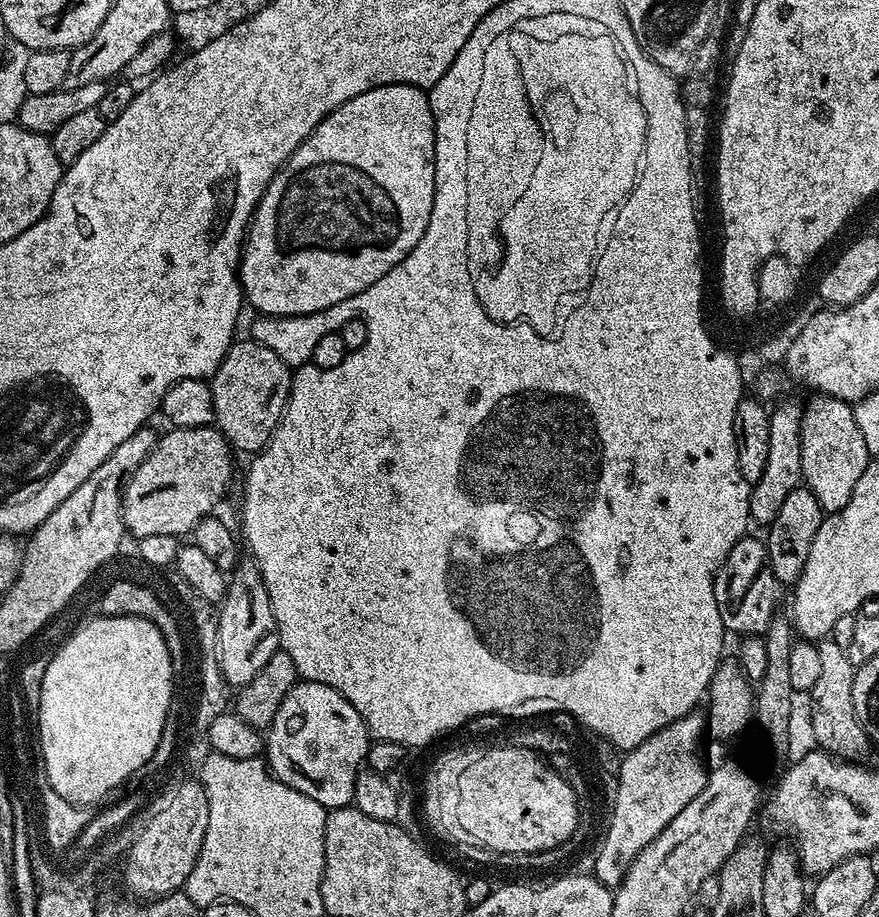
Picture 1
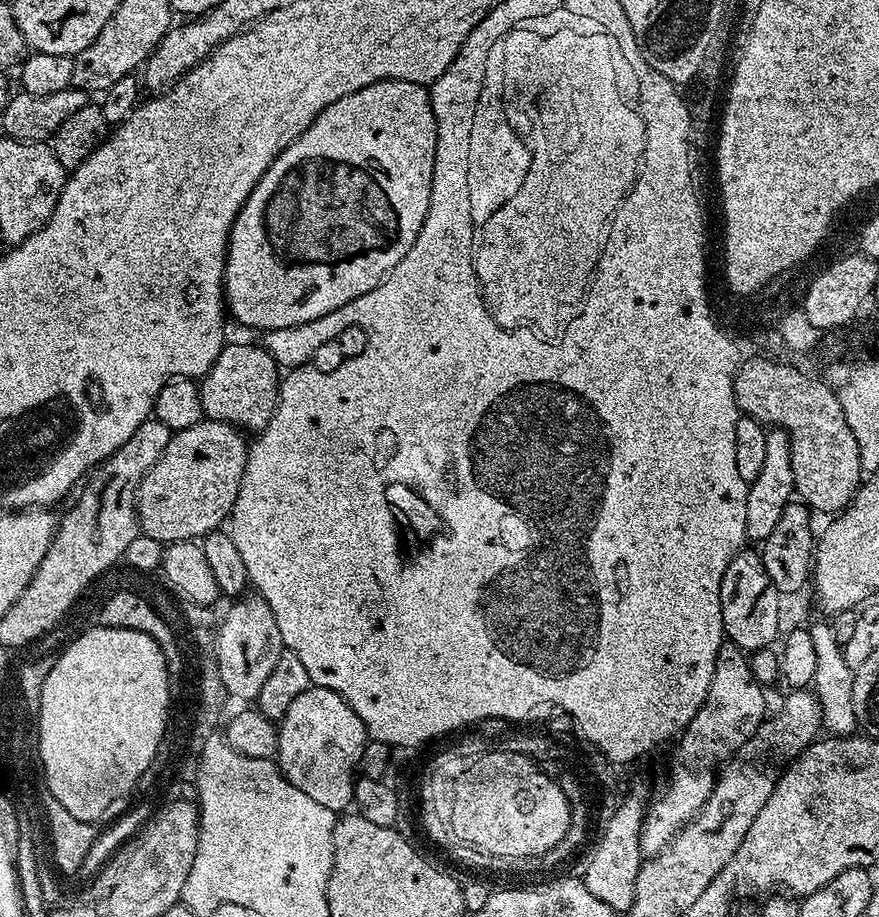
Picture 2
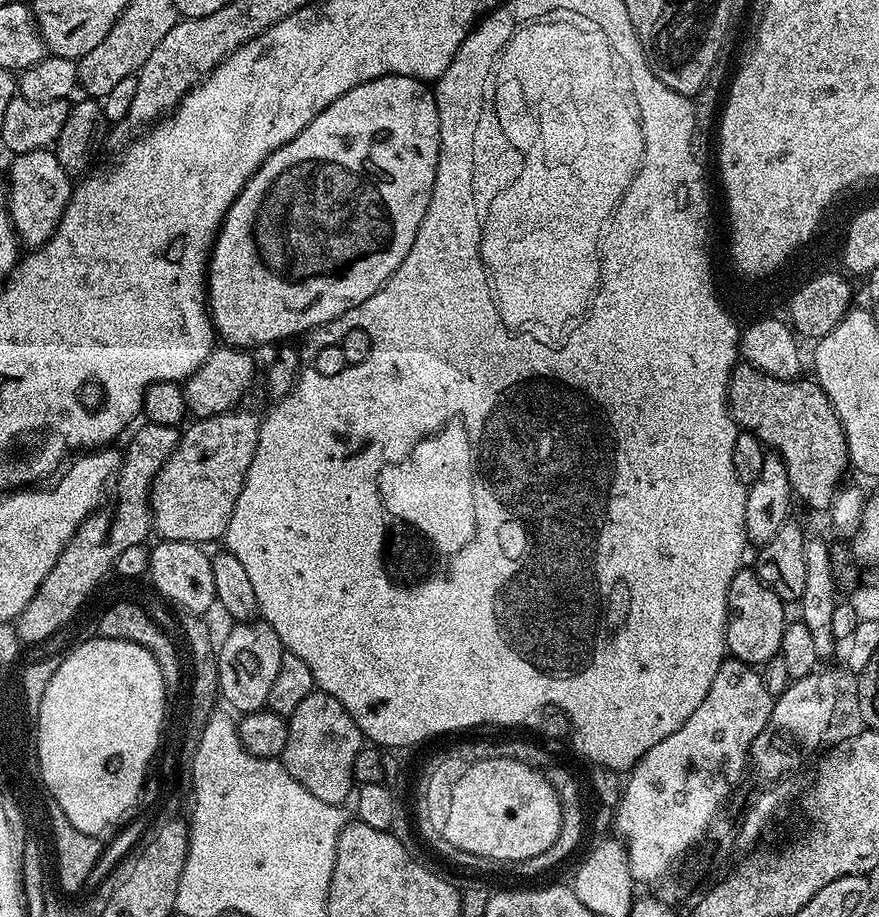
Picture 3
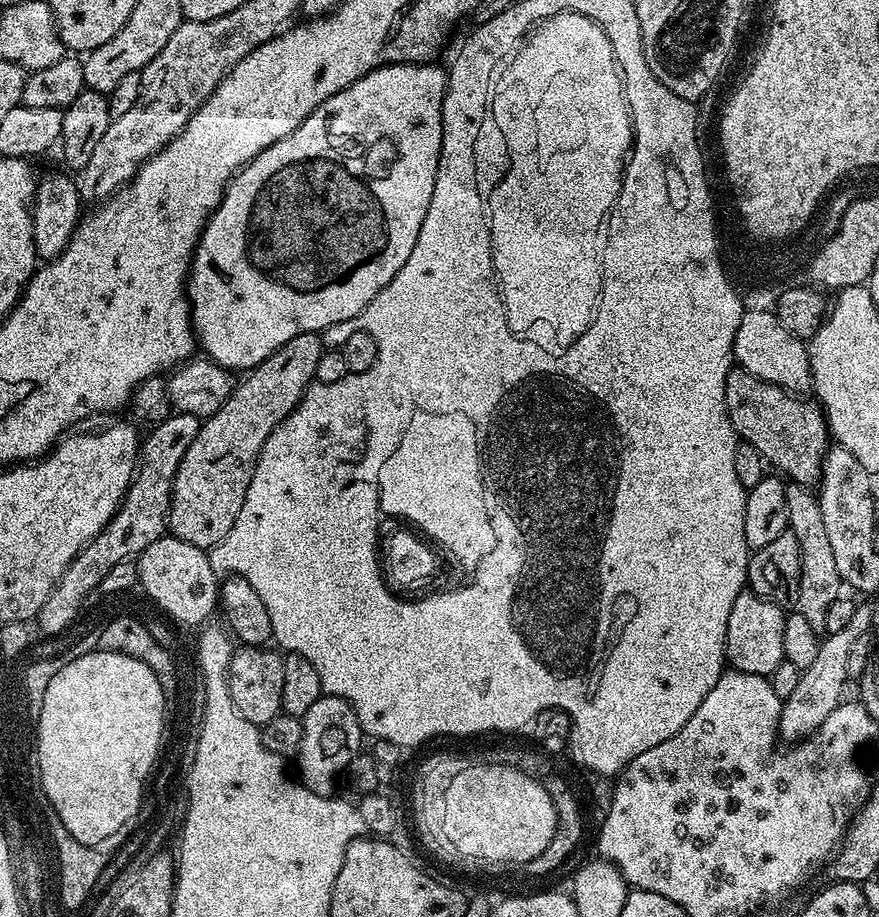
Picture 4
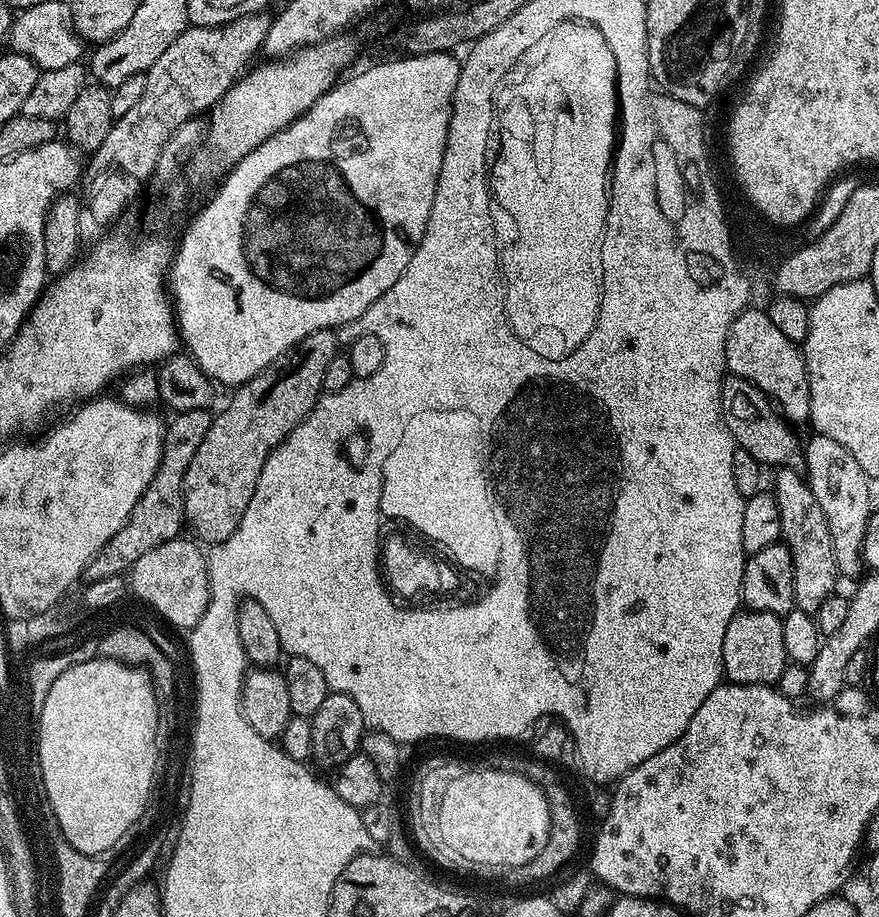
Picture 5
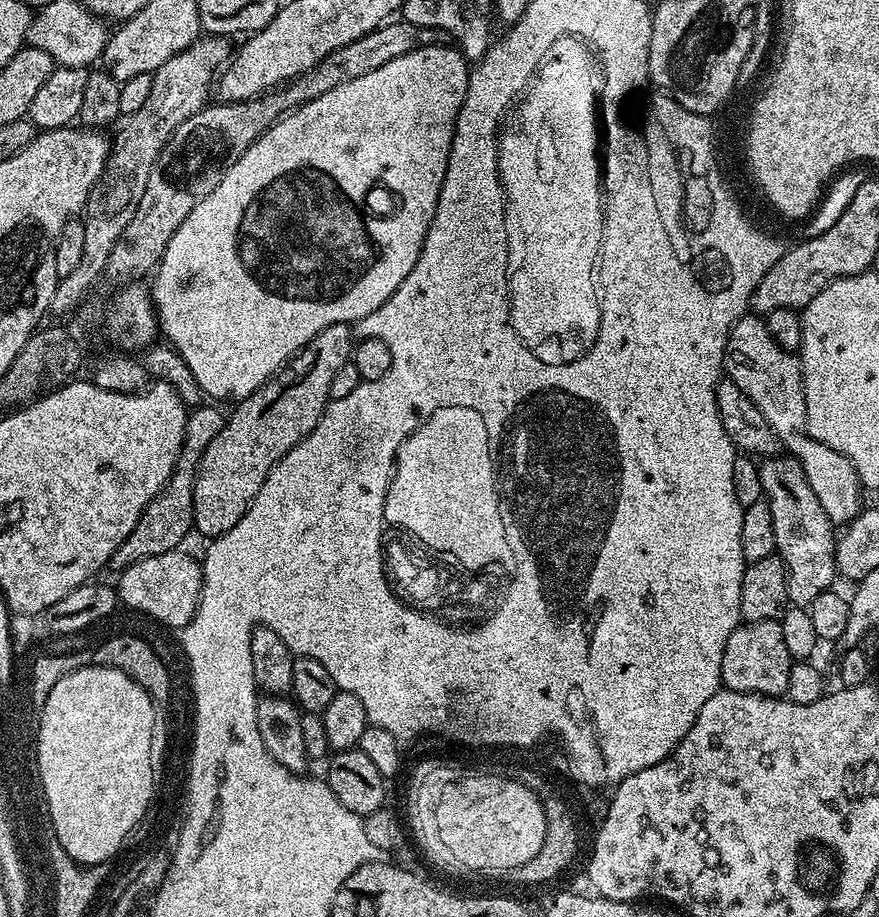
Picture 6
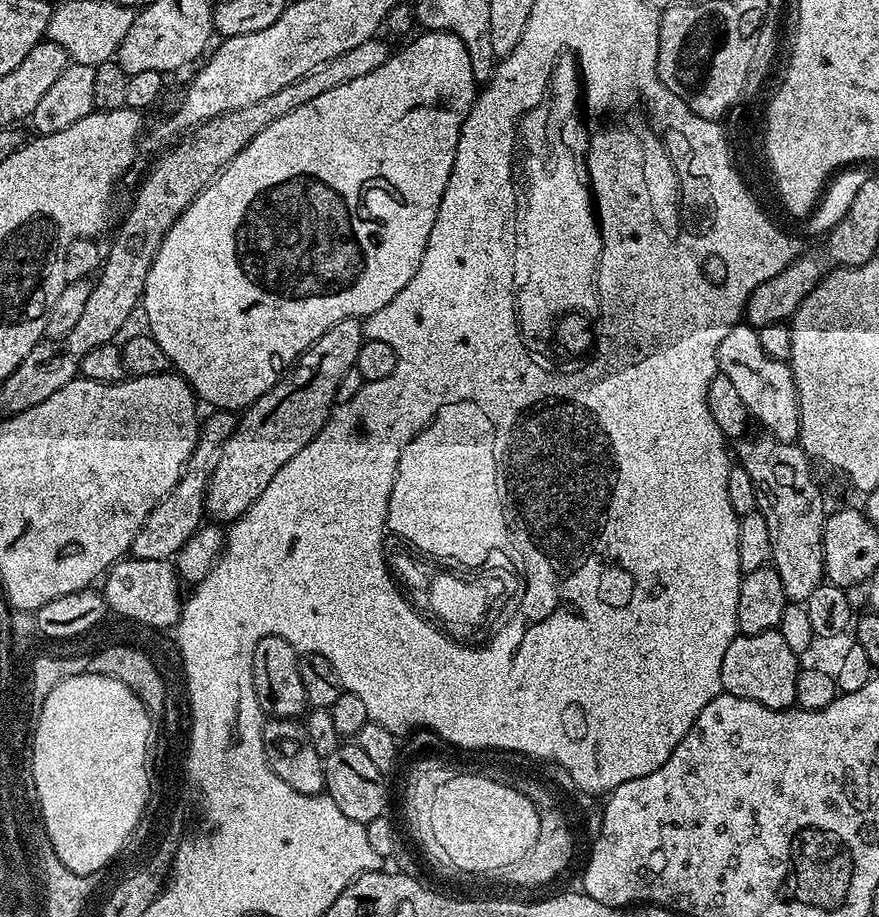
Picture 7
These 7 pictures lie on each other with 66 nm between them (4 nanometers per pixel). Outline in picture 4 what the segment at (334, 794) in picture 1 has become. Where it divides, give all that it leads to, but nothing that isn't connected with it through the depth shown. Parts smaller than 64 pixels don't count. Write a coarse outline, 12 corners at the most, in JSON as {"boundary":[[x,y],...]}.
{"boundary":[[321,694],[302,718],[299,779],[331,797],[361,755],[352,705]]}

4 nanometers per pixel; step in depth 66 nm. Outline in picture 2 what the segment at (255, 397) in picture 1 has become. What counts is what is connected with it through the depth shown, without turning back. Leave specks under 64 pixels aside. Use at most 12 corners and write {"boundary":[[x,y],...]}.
{"boundary":[[225,343],[202,410],[248,434],[268,425],[281,369],[259,343]]}

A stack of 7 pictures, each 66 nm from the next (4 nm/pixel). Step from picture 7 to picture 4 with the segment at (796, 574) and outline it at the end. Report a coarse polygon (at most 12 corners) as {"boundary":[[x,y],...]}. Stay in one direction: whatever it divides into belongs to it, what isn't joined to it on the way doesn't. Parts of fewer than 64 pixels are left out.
{"boundary":[[786,487],[802,574],[794,608],[823,633],[842,581],[817,493]]}

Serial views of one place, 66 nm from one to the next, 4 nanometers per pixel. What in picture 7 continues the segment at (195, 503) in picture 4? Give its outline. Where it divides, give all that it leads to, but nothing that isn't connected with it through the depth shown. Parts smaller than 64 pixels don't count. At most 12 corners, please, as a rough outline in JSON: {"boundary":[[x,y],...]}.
{"boundary":[[342,318],[243,409],[208,482],[239,520],[322,430],[365,339]]}

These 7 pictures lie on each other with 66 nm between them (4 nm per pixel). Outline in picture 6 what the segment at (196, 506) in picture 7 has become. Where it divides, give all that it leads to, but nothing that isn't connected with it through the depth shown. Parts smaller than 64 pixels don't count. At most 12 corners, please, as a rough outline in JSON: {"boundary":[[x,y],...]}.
{"boundary":[[189,411],[172,477],[110,564],[177,551],[193,531],[196,465],[225,413]]}

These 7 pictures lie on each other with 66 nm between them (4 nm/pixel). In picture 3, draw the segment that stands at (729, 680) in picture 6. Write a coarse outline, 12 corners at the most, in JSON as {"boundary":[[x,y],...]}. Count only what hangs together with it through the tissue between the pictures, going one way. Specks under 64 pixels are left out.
{"boundary":[[751,567],[728,591],[727,651],[762,666],[780,655],[785,601]]}

